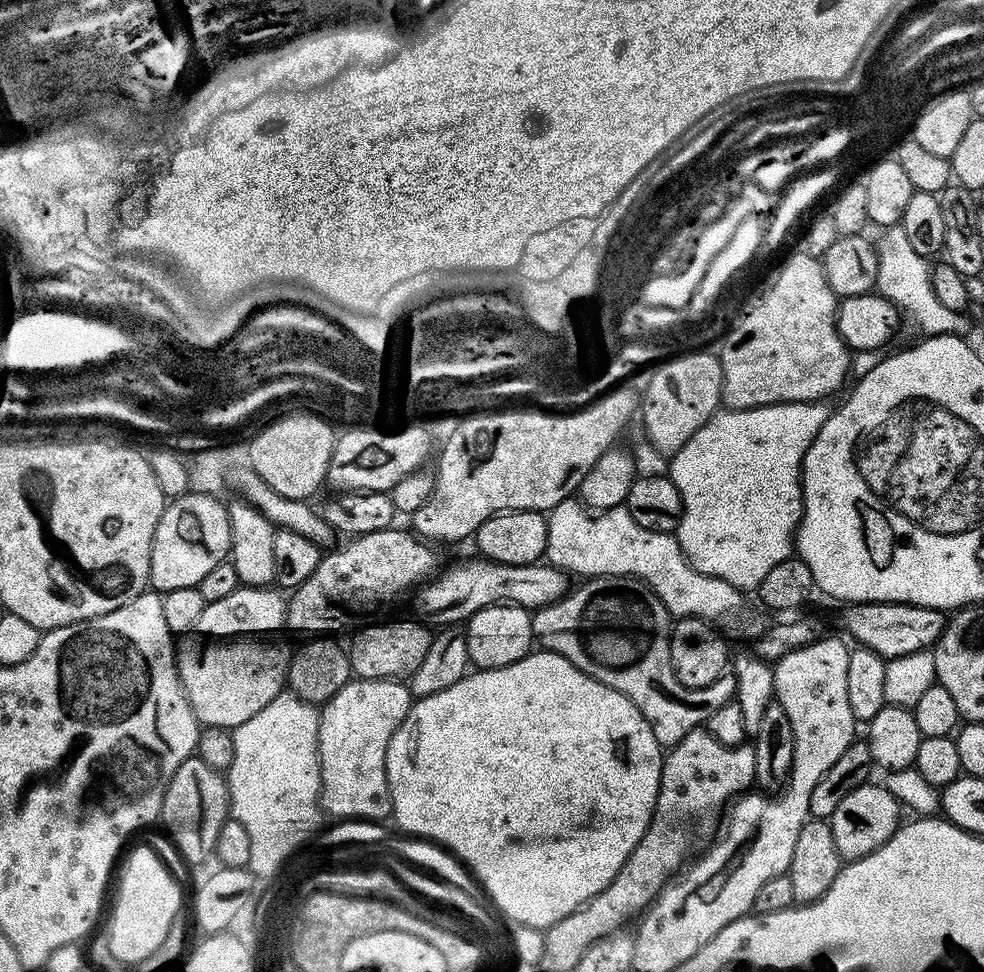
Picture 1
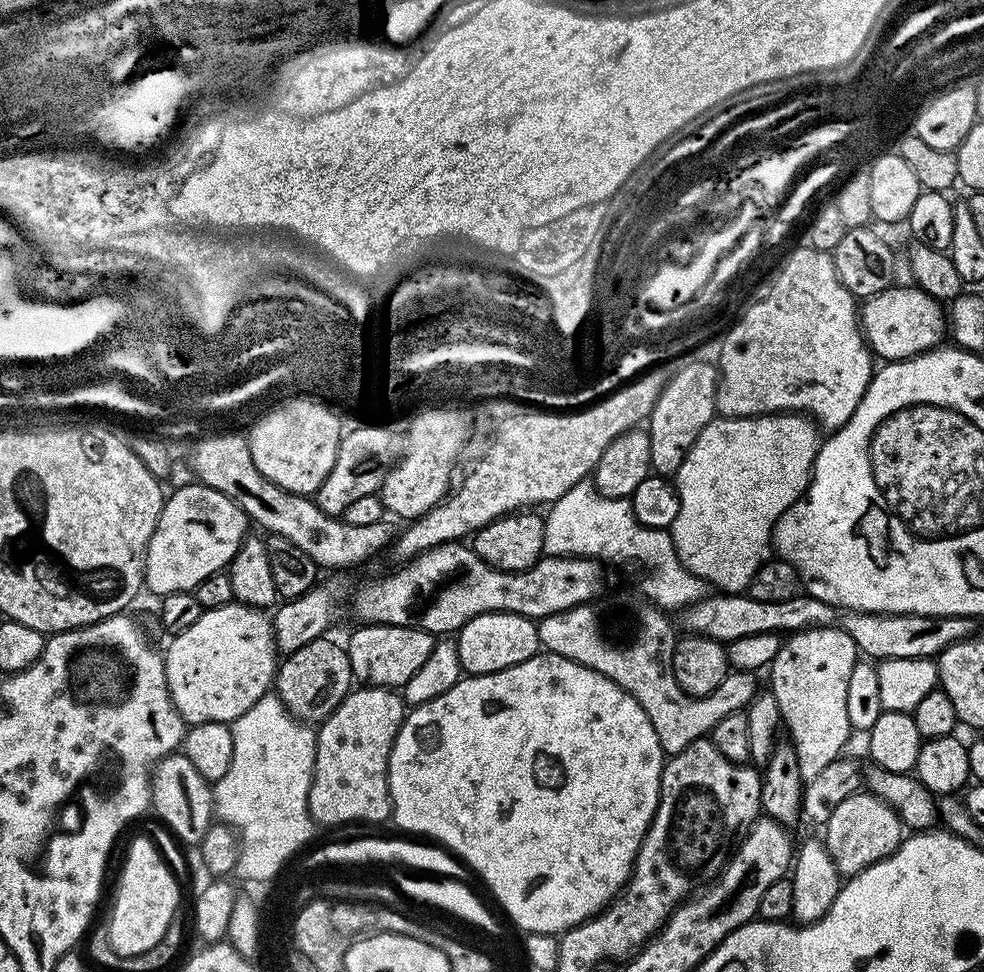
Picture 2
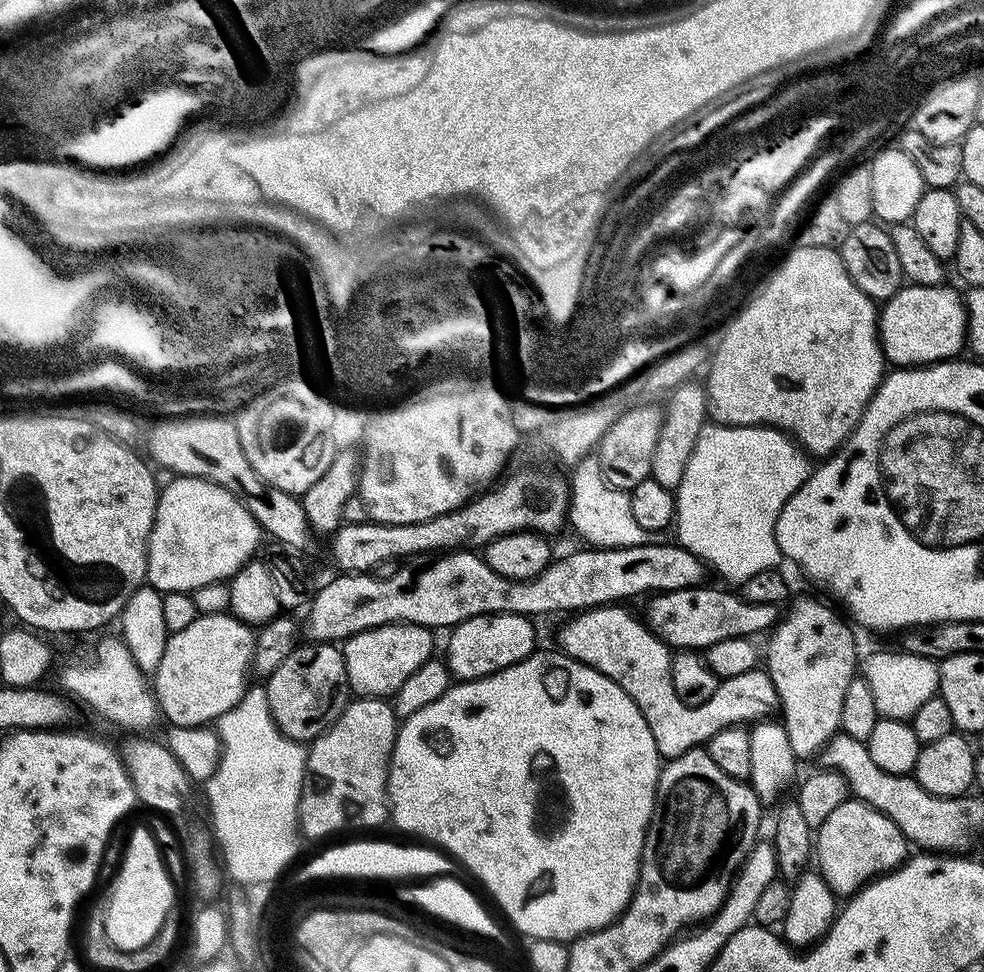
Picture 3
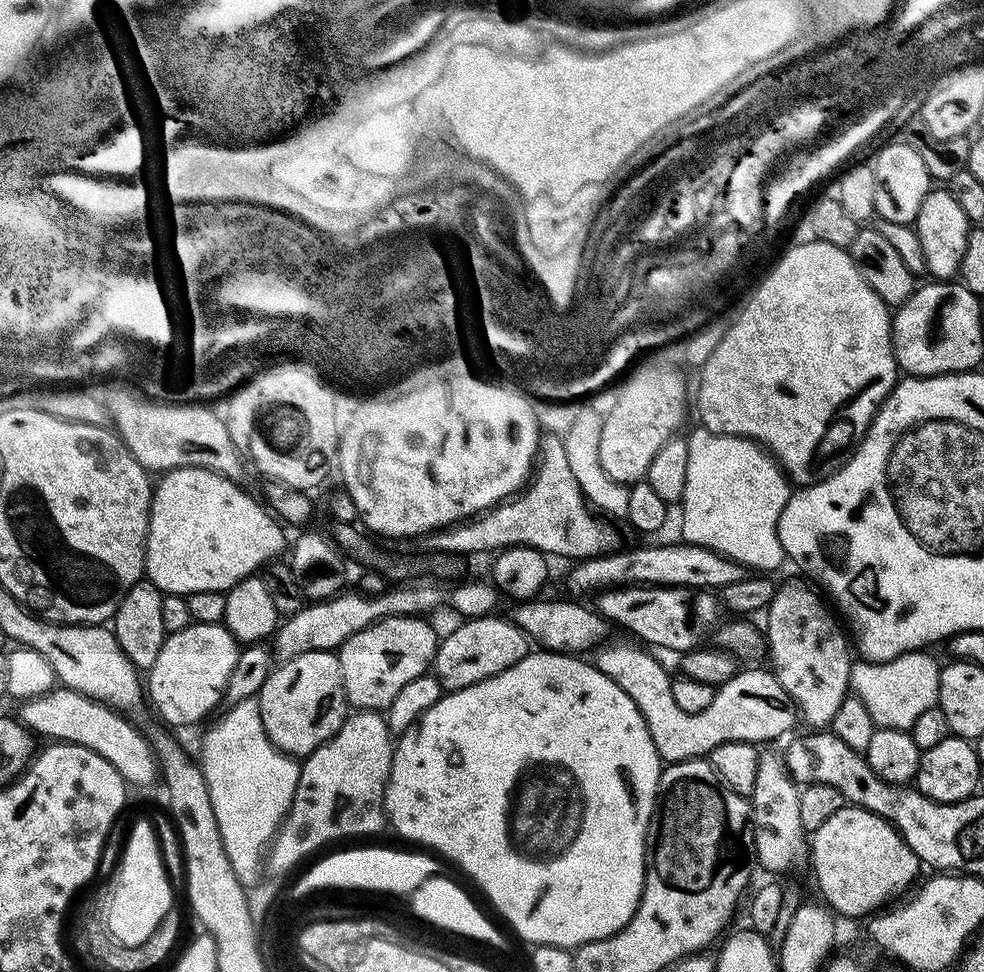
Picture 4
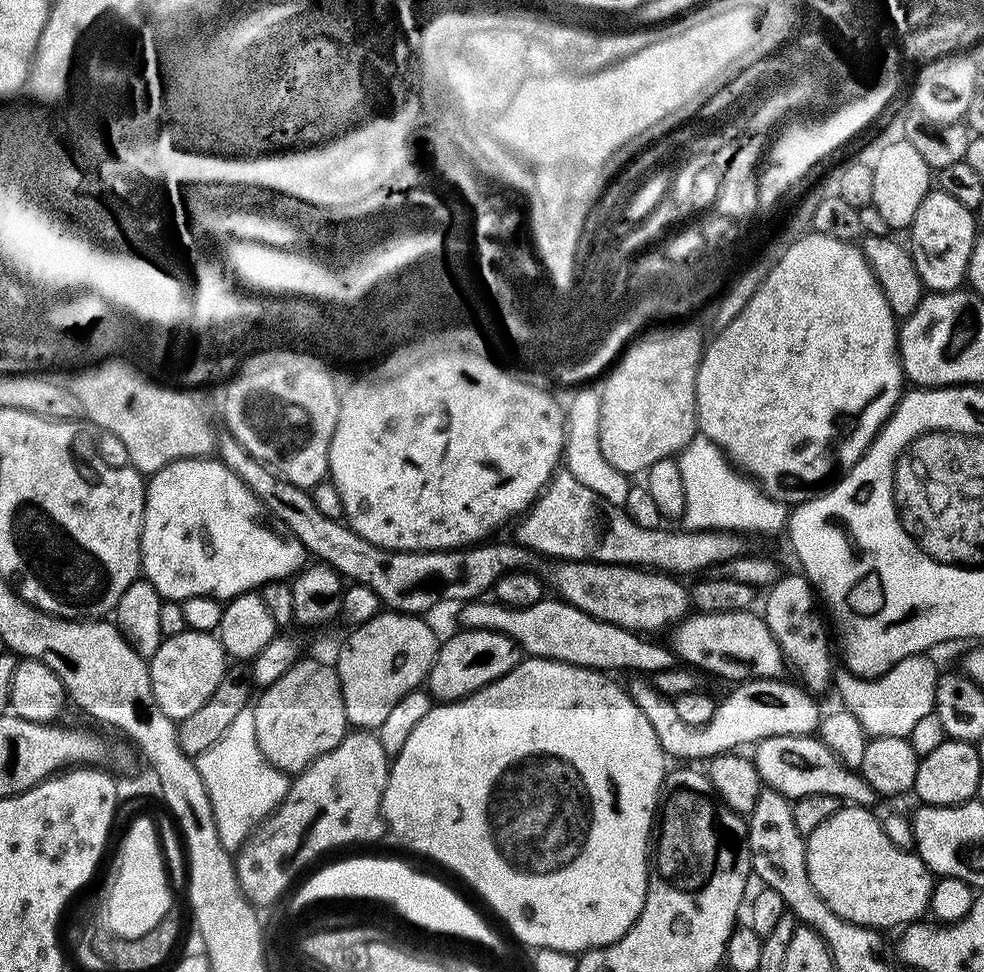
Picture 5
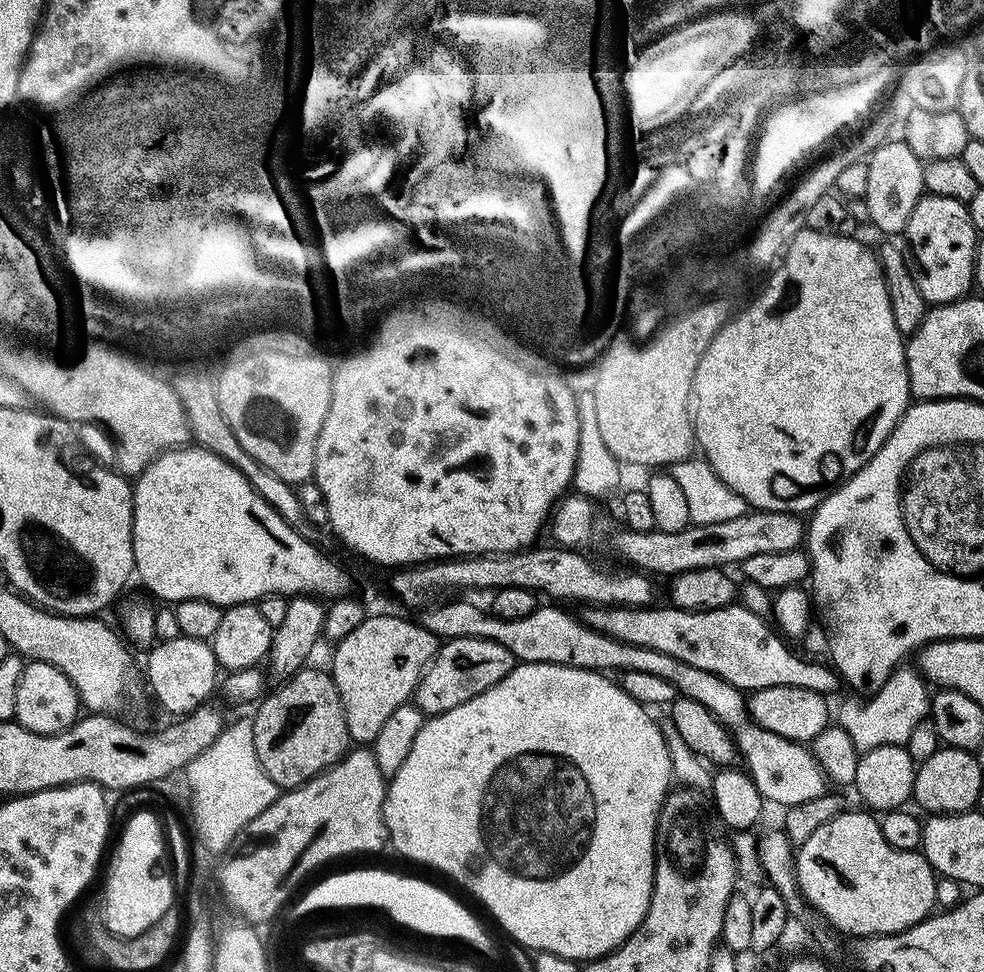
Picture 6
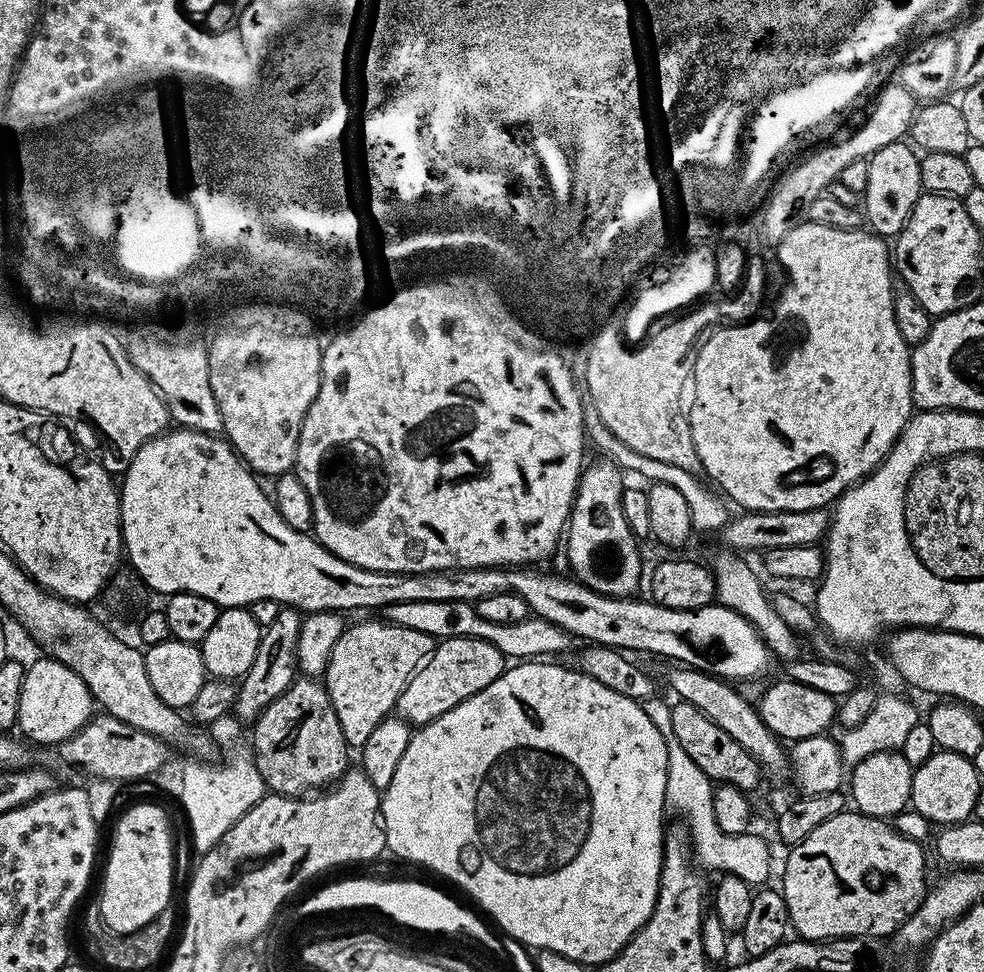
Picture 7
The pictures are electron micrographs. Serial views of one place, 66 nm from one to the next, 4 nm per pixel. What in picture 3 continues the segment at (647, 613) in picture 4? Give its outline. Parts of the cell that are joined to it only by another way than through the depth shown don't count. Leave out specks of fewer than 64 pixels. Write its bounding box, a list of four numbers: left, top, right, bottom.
[646,588,782,650]

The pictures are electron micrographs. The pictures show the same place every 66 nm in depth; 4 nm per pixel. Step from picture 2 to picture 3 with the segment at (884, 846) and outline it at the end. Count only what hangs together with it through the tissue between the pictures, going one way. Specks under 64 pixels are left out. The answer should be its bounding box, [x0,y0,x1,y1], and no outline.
[814,798,910,898]

